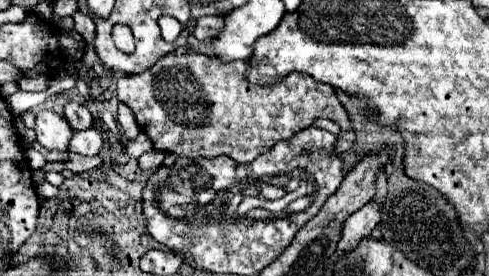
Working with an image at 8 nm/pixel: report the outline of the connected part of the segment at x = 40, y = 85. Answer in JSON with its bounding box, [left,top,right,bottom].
[18,77,48,91]

